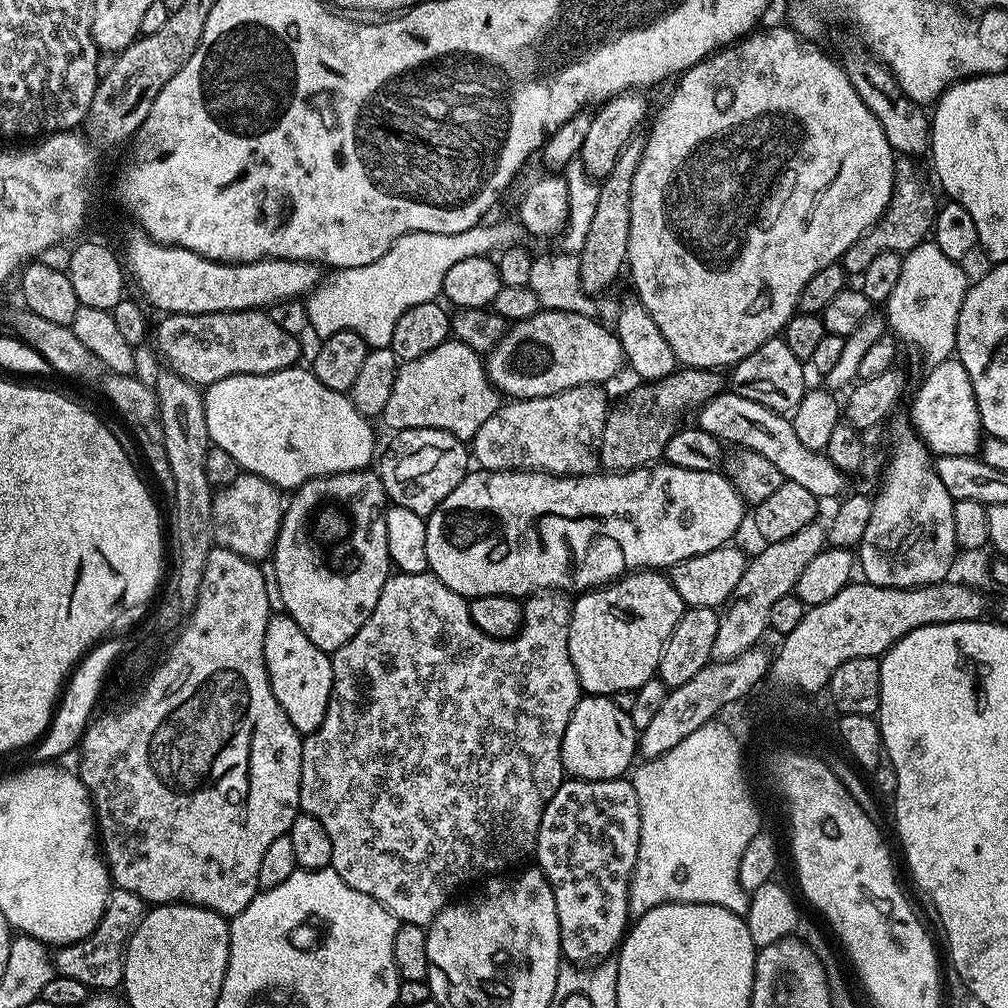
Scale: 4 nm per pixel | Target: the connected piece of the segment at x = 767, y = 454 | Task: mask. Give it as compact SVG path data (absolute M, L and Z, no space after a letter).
M725 390L711 399L704 405L699 413L700 420L699 425L704 428L708 433L714 434L723 443L736 444L732 446L739 446L743 449L751 452L762 454L764 458L767 458L778 467L778 470L789 483L794 483L798 486L805 487L810 493L814 494L818 500L824 500L824 498L830 498L836 495L842 488L844 482L843 473L837 470L832 462L827 458L824 452L816 452L810 450L809 447L803 445L799 441L798 434L795 433L793 424L789 417L786 417L783 413L778 413L769 410L768 407L762 406L761 403L752 402L749 399L742 398L736 392L731 390Z

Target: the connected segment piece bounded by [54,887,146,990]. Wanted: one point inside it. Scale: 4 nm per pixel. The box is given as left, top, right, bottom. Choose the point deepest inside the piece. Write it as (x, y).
(97, 961)

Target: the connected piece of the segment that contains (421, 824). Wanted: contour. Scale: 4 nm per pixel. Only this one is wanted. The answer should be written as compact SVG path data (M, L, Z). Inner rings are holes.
M397 571L389 575L386 586L382 586L382 594L378 594L378 606L374 606L370 618L360 627L358 634L354 634L346 646L331 653L332 693L326 718L322 718L322 726L318 726L316 732L303 737L300 806L307 815L318 818L318 822L326 826L326 834L330 834L332 843L330 866L340 875L342 882L354 890L362 890L362 894L391 910L397 921L427 926L443 910L444 905L453 899L452 892L458 891L463 884L479 876L488 878L503 873L511 869L508 868L511 864L527 856L529 859L536 850L542 814L550 798L554 798L566 779L560 757L562 738L566 734L570 714L574 714L574 706L582 695L574 662L570 662L568 645L573 601L569 593L547 588L533 592L530 603L524 609L524 624L511 641L495 640L474 626L468 609L469 601L450 590L450 586L446 586L437 576L429 571Z

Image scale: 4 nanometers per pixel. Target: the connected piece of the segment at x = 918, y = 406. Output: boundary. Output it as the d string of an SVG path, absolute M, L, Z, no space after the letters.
M955 358L928 368L928 377L920 384L912 400L912 420L915 431L929 453L936 456L976 456L982 448L980 415L974 398L974 386L966 366Z

